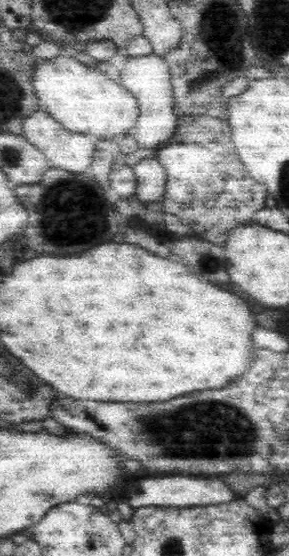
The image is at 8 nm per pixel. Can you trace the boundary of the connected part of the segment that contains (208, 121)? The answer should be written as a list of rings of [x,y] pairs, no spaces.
[[[178,114],[176,125],[172,129],[170,139],[156,151],[157,158],[166,166],[167,186],[161,207],[167,213],[177,215],[185,221],[188,227],[196,235],[216,245],[222,245],[231,231],[238,226],[258,223],[257,215],[260,210],[266,208],[266,197],[269,195],[267,187],[263,183],[252,179],[244,165],[238,161],[238,155],[234,144],[230,141],[230,124],[227,118],[214,117],[211,115]]]

